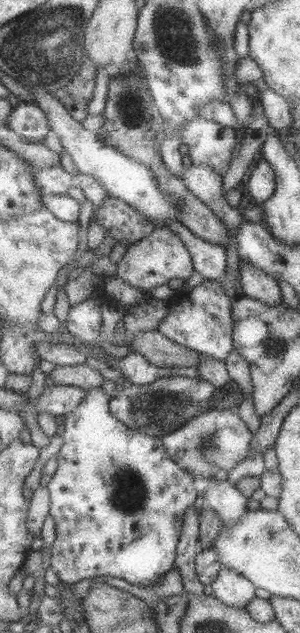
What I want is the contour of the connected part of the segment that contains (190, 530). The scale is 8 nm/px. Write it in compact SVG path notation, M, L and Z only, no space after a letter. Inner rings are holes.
M192 507L184 518L183 535L178 547L176 569L180 572L187 592L201 596L205 585L196 573L196 560L203 551L200 541L200 526L202 515L197 513L197 507Z

